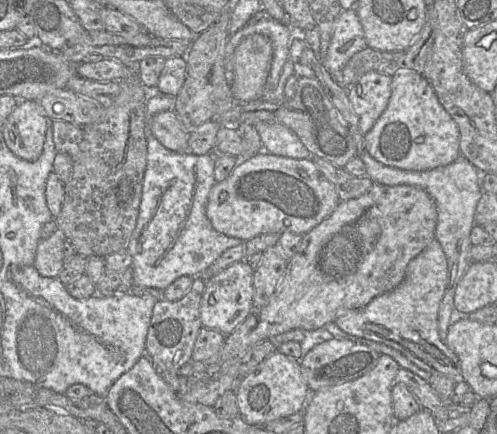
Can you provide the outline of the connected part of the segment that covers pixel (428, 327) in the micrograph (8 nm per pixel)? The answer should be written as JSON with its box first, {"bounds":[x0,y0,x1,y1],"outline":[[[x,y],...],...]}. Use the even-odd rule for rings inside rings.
{"bounds":[336,239,461,381],"outline":[[[433,239],[429,245],[412,259],[405,273],[404,280],[394,289],[373,298],[363,307],[342,311],[336,325],[346,333],[369,340],[384,343],[401,352],[418,367],[430,372],[441,372],[457,381],[461,376],[461,365],[455,353],[440,339],[438,330],[438,312],[449,280],[446,255],[440,243]]]}

